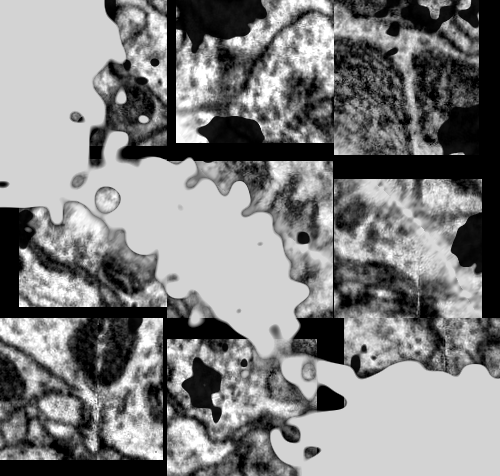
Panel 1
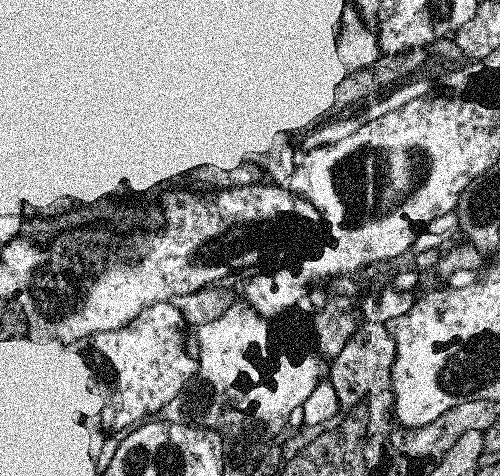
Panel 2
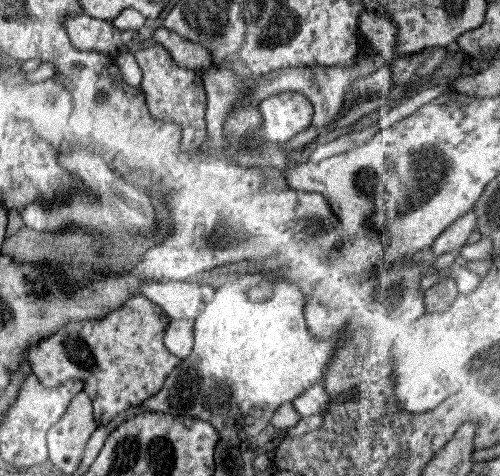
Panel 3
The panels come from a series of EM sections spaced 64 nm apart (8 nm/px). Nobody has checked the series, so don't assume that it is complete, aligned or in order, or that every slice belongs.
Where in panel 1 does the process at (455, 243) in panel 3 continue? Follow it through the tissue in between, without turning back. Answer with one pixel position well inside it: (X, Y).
(64, 408)

